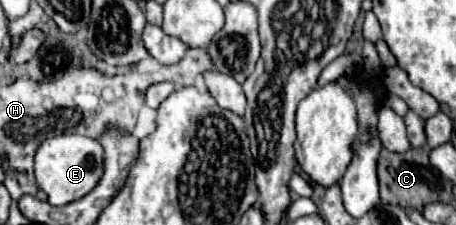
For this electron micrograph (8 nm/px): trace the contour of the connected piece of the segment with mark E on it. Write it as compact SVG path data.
M78 134L48 138L36 150L34 176L40 190L48 194L48 202L52 206L64 206L68 202L74 202L86 196L102 178L102 146L94 138Z

